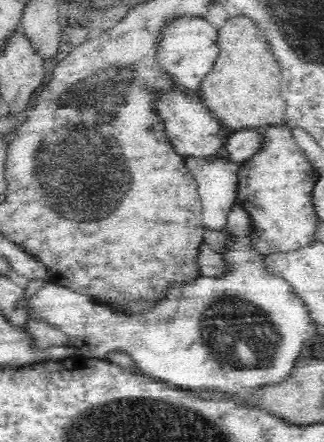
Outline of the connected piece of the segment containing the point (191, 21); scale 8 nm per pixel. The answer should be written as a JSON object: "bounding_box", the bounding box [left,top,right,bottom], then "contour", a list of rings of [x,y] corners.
{"bounding_box":[158,18,219,97],"contour":[[[178,18],[166,24],[162,30],[162,40],[158,42],[158,61],[173,80],[182,86],[190,96],[198,97],[205,76],[211,71],[219,46],[215,43],[217,30],[204,18]]]}

